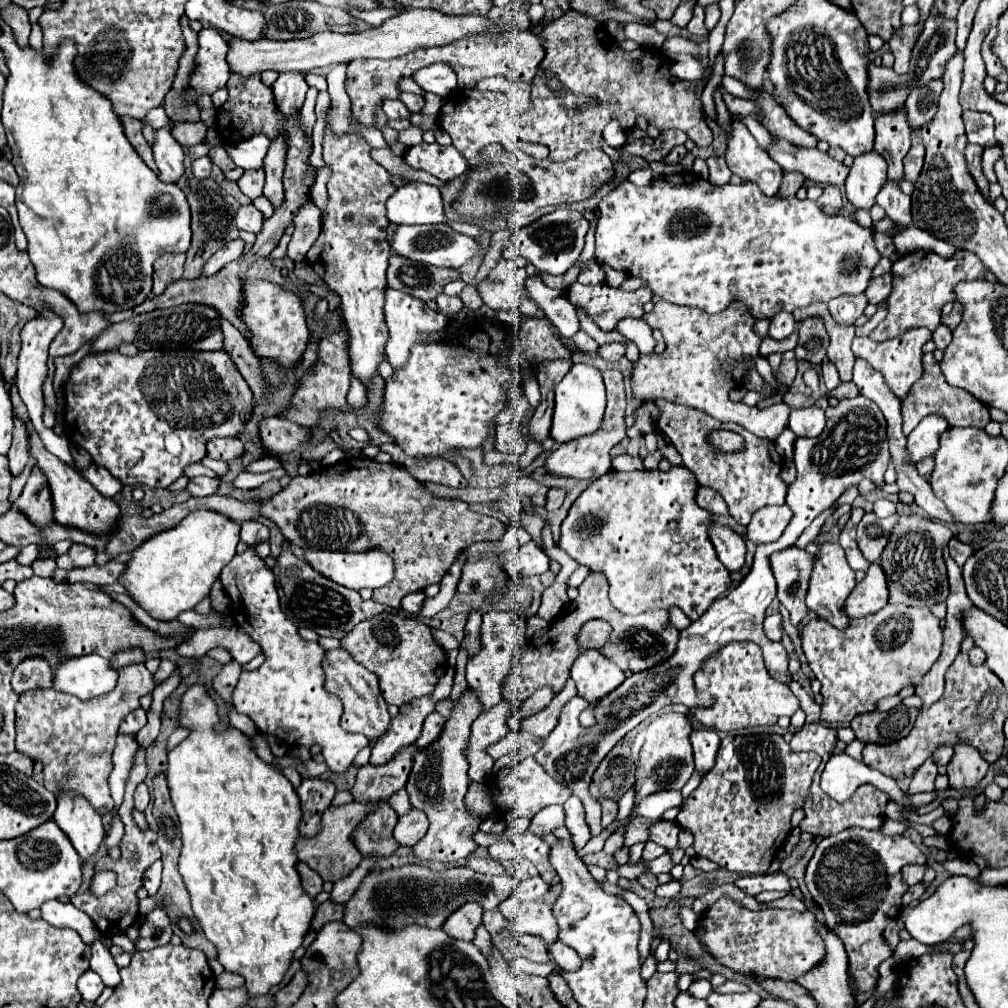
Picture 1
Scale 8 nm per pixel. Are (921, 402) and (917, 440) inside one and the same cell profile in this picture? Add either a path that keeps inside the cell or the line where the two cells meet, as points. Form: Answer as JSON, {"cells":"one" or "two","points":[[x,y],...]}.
{"cells":"two","points":[[906,435],[909,435],[919,425],[919,422],[921,422],[923,418],[926,418],[930,415],[942,416],[947,421],[947,424],[950,427]]}

